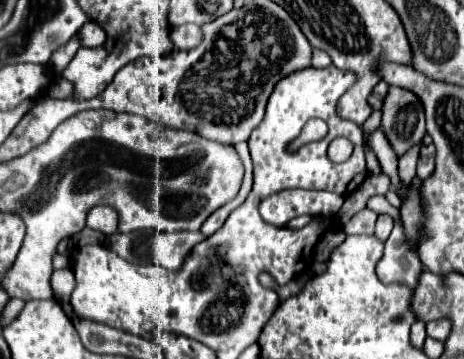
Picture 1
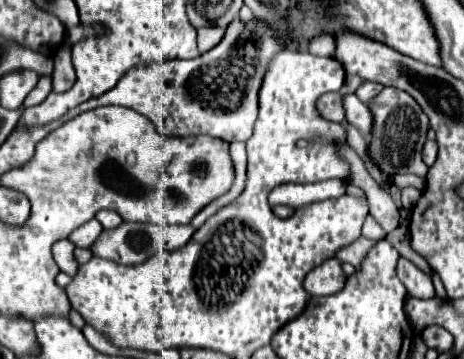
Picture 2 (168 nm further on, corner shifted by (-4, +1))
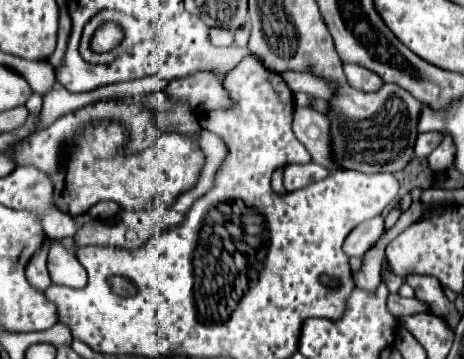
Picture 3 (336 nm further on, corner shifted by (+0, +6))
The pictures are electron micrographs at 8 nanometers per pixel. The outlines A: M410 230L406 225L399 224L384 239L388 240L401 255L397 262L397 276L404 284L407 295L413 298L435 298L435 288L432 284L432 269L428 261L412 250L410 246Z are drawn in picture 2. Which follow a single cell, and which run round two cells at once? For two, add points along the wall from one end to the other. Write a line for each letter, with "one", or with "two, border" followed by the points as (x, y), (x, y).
A: two, border (401, 257), (411, 260), (430, 276)

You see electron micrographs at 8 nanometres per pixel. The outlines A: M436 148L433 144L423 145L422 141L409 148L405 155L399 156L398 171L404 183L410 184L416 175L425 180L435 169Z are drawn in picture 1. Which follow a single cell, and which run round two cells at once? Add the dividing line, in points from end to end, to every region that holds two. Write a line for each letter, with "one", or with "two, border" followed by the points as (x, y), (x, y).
A: two, border (423, 145), (418, 152), (416, 174)

